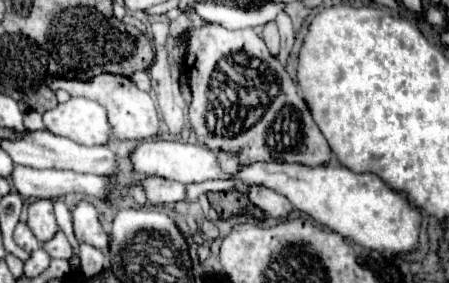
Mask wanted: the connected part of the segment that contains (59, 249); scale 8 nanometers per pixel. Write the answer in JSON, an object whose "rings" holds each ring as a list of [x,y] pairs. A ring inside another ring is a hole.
{"rings":[[[58,232],[52,240],[48,240],[44,244],[44,250],[50,254],[50,258],[64,258],[64,260],[72,260],[74,256],[74,248],[72,244],[68,242],[68,238],[64,236],[64,232]]]}

